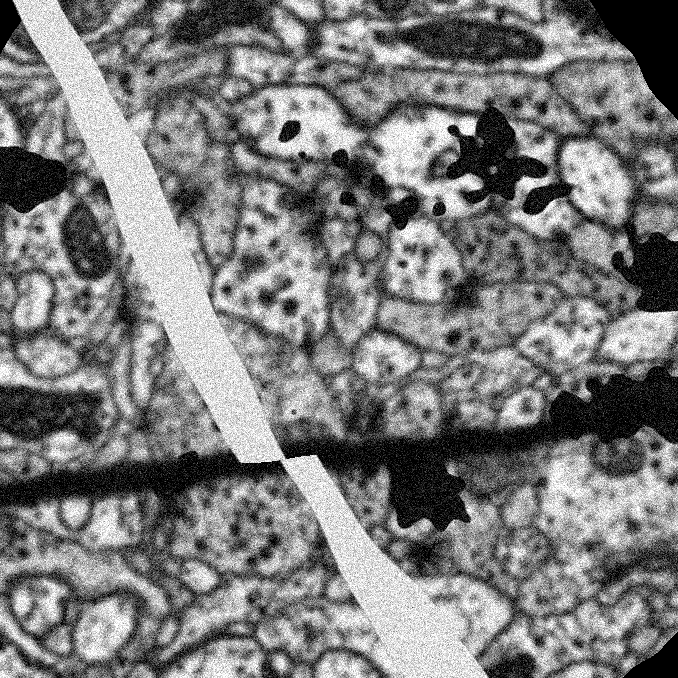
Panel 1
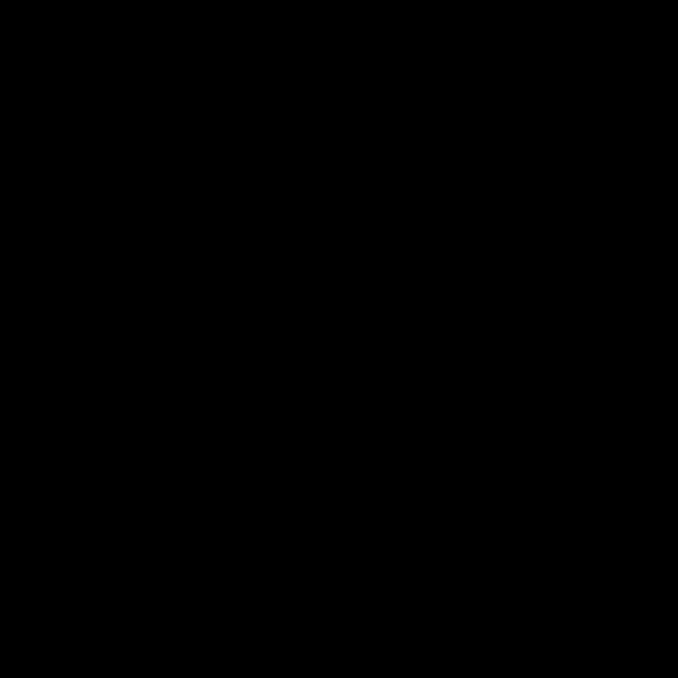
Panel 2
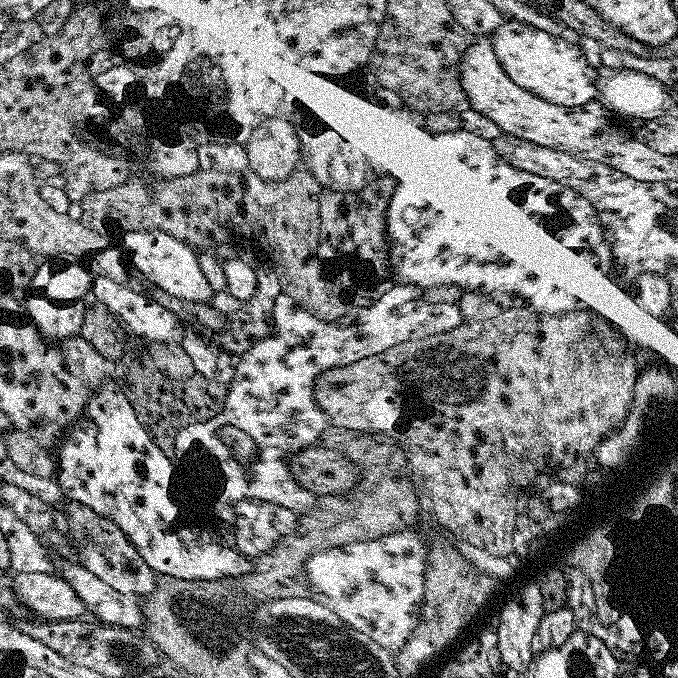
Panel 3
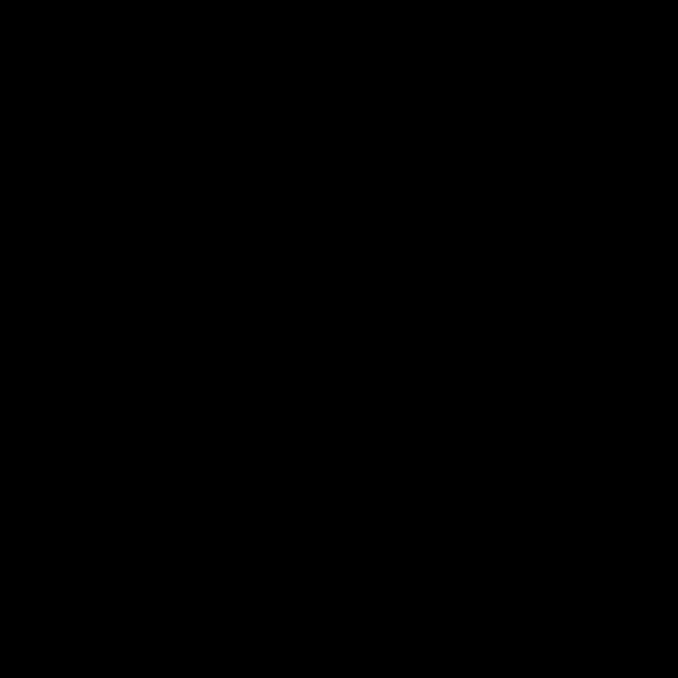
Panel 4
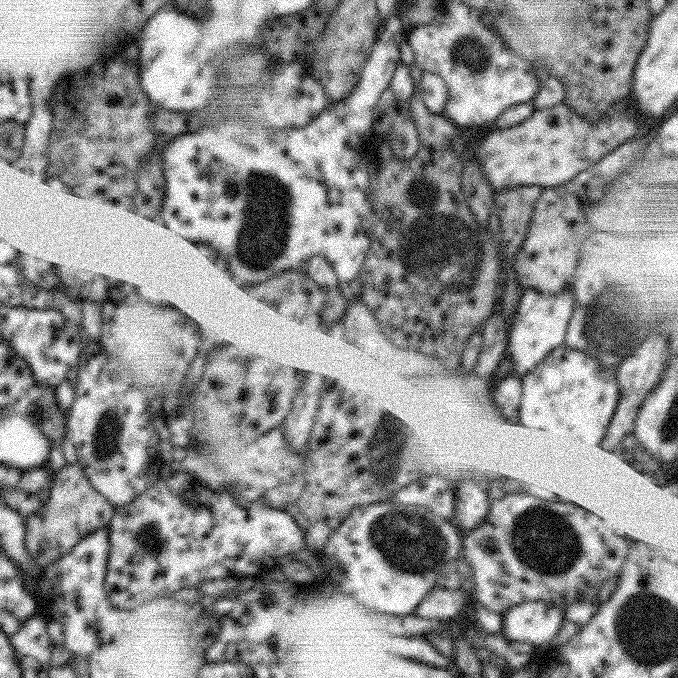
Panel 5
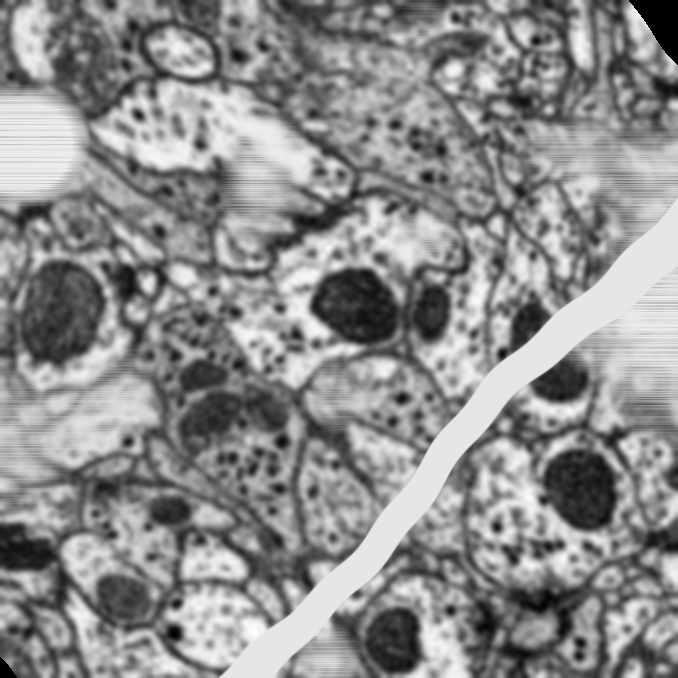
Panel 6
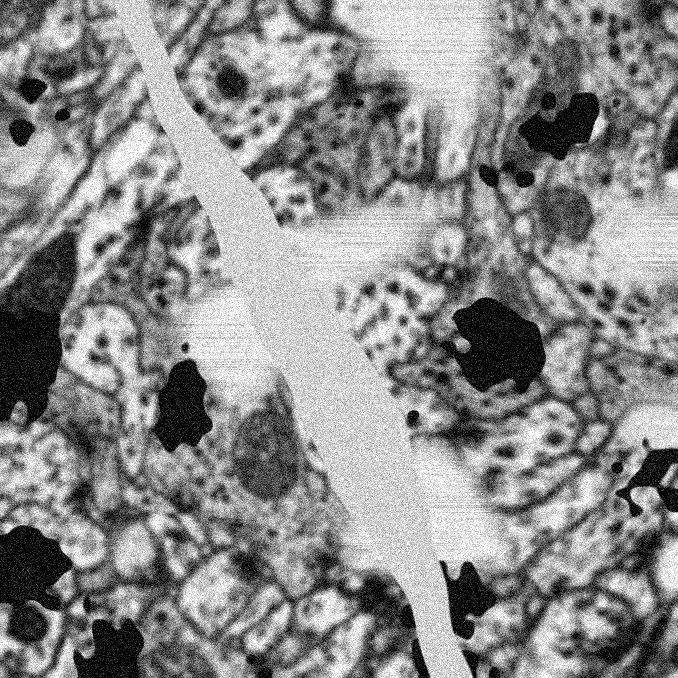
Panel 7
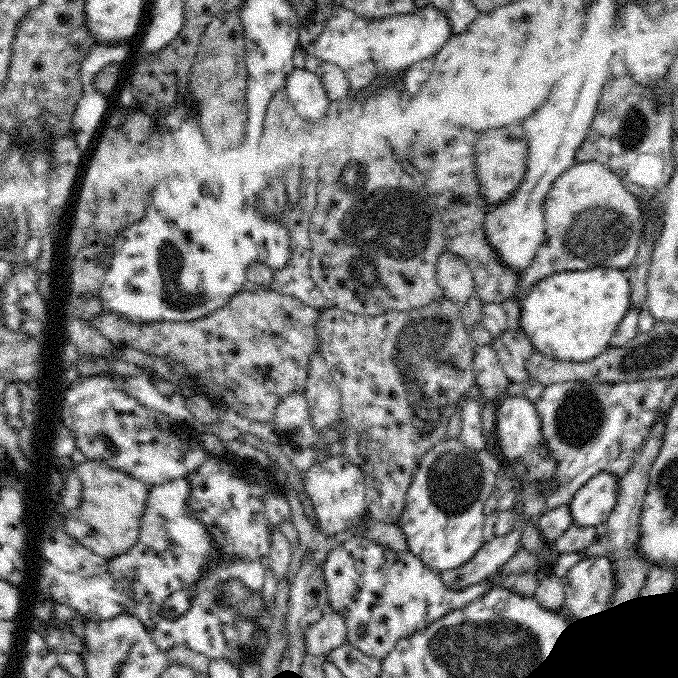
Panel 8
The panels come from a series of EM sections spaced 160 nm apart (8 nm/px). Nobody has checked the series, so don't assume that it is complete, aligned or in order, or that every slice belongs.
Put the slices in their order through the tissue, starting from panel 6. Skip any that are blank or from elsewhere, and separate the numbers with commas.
6, 5, 8, 1, 7, 3

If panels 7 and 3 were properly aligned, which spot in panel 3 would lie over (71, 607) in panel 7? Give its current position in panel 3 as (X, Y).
(561, 629)

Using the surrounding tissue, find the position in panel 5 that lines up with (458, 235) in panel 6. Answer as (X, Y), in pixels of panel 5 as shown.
(157, 211)

